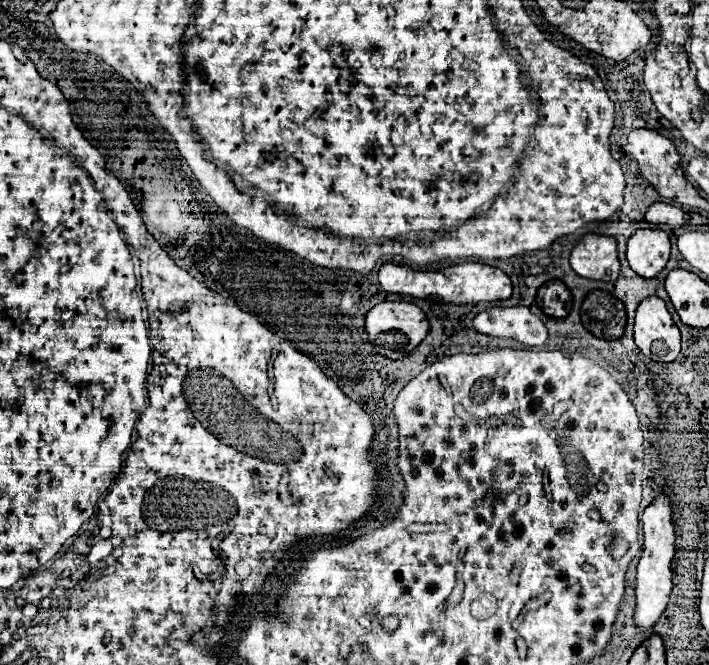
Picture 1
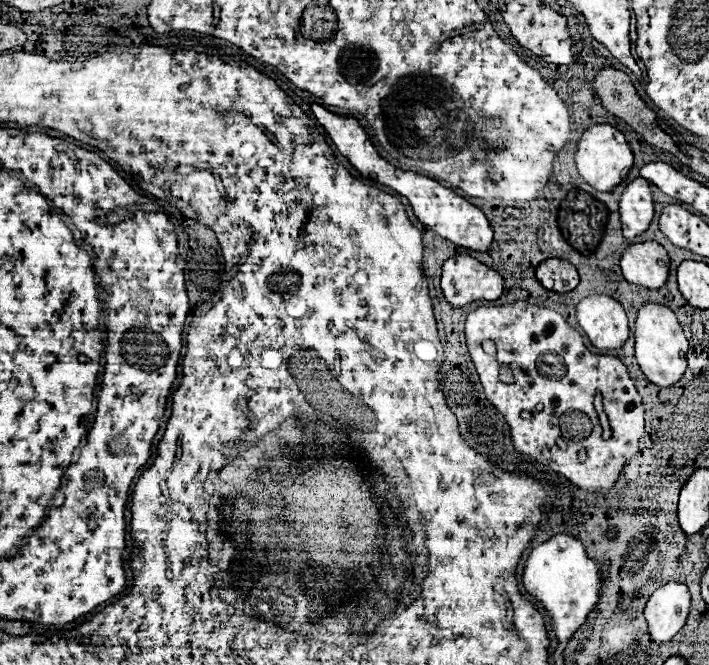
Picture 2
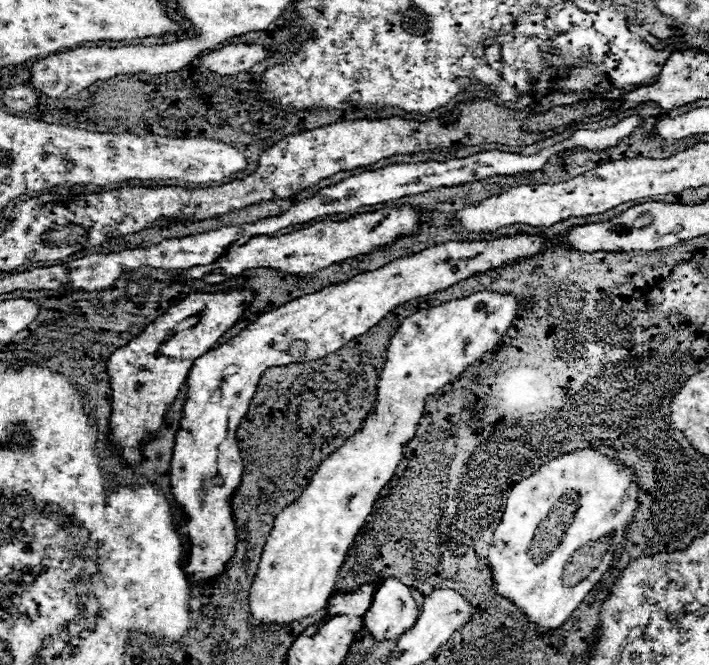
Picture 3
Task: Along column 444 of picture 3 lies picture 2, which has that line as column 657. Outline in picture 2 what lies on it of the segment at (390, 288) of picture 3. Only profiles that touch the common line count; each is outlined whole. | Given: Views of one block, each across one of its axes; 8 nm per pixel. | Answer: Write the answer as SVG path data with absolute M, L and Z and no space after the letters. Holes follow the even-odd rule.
M640 242L624 250L620 268L630 284L662 288L668 278L668 254L658 242Z

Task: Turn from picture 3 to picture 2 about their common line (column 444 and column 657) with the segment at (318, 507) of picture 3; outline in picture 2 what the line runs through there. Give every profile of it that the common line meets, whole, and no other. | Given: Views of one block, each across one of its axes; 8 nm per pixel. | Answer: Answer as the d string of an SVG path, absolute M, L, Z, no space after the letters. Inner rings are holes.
M646 302L638 310L638 318L634 324L634 338L636 338L636 358L646 374L646 378L652 384L658 384L662 388L672 386L678 382L686 370L686 352L688 352L688 342L684 338L684 332L680 328L680 322L676 314L662 304L656 302Z

